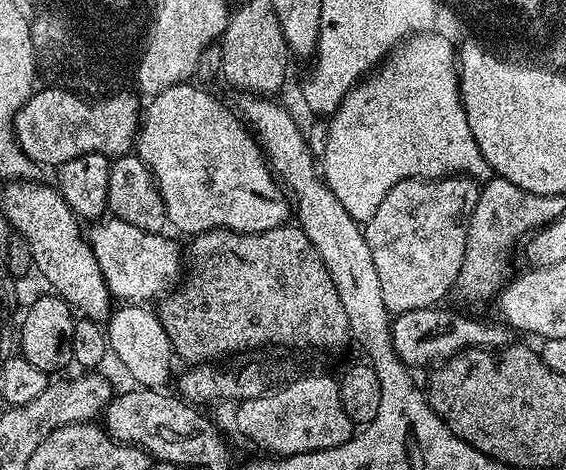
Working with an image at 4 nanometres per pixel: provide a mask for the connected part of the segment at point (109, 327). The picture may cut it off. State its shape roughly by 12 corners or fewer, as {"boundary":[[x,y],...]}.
{"boundary":[[120,305],[106,323],[111,354],[133,384],[160,389],[174,359],[155,310]]}

